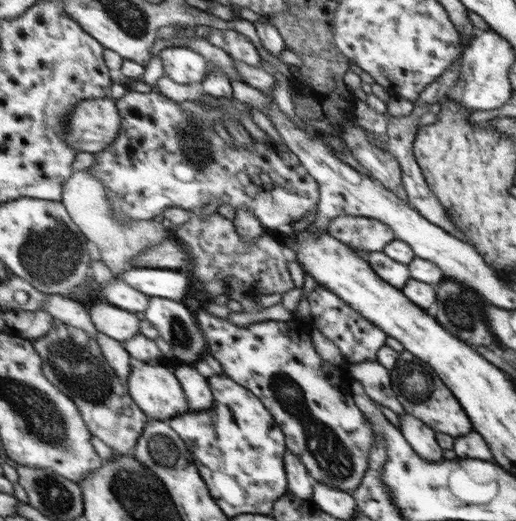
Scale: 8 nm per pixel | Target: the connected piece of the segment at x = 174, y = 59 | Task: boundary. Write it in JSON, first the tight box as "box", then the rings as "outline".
{"box":[160,46,209,83],"outline":[[[174,46],[160,51],[164,73],[176,83],[204,83],[209,75],[206,59],[186,46]]]}

